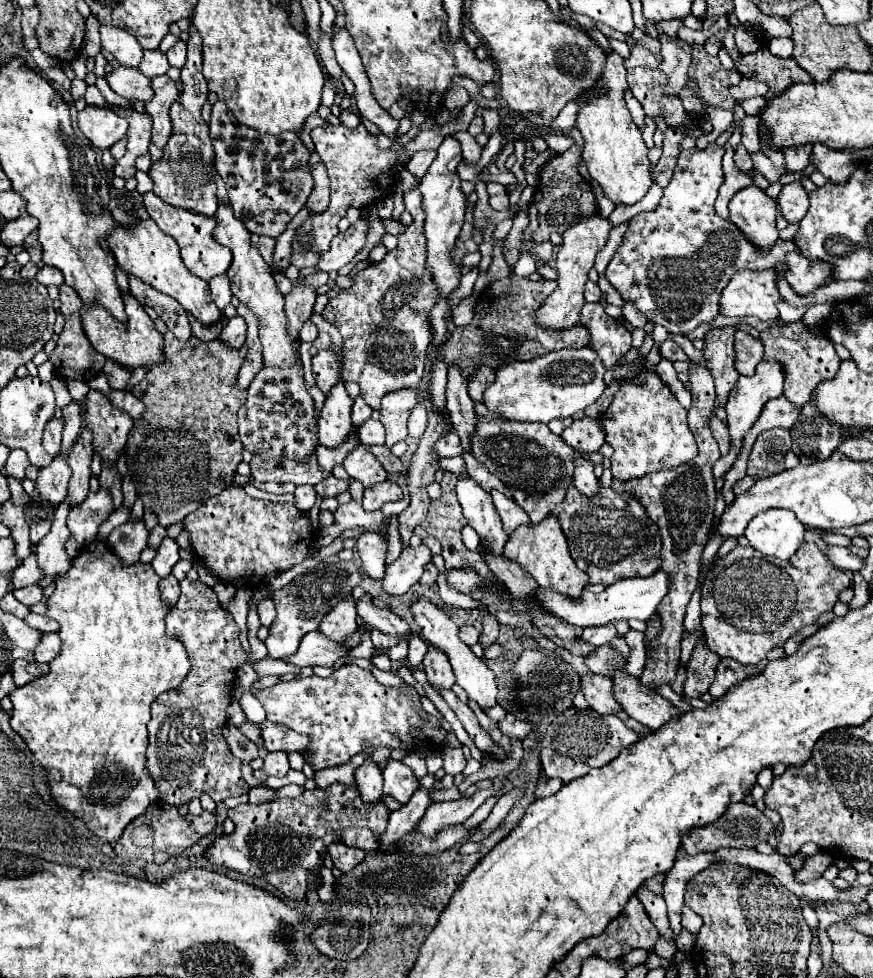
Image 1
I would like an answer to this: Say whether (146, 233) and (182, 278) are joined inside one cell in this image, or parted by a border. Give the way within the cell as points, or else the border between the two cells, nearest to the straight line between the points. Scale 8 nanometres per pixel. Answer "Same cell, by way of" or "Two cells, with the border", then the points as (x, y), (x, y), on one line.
Same cell, by way of (163, 255)

